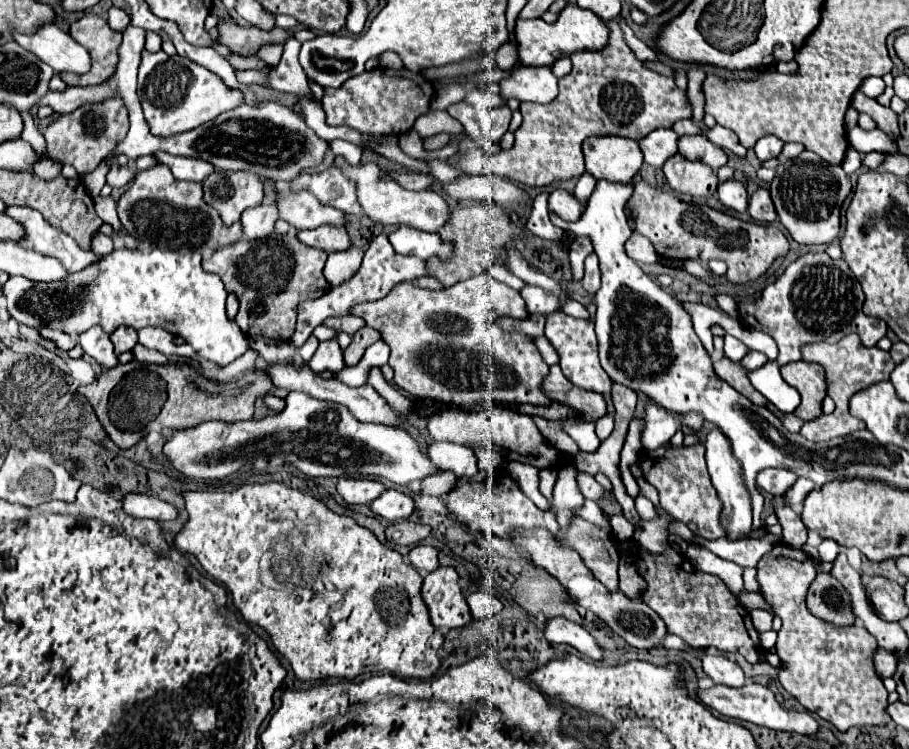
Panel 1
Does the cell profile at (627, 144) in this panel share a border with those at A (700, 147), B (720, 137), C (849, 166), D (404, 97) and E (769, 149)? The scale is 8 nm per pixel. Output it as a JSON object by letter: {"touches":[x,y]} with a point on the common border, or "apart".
{"A":"apart","B":"apart","C":"apart","D":"apart","E":"apart"}

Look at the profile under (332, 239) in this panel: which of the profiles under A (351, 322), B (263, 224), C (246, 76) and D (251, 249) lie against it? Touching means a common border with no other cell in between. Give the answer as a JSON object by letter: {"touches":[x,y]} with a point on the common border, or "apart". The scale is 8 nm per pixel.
{"A":"apart","B":"apart","C":"apart","D":{"touches":[309,245]}}

